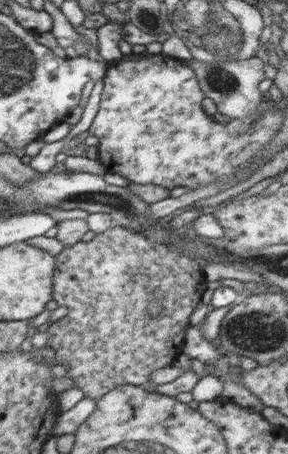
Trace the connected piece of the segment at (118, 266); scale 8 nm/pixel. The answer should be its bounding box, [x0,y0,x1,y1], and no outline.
[46,226,207,400]

